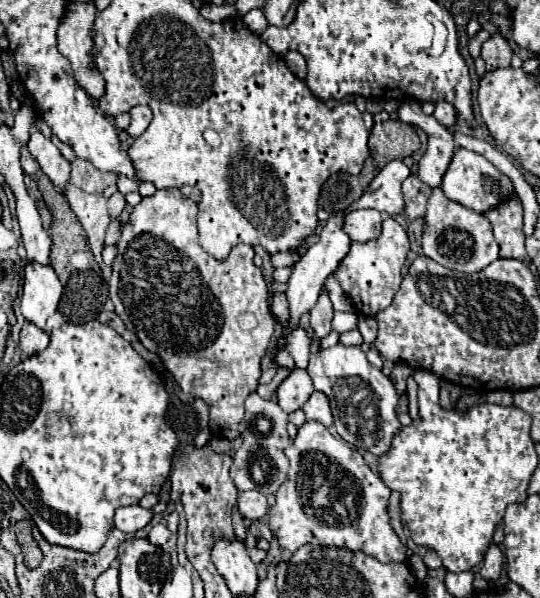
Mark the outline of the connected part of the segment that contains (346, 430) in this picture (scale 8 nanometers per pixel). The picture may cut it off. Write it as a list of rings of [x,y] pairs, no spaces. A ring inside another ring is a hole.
[[[338,342],[336,346],[316,352],[314,358],[310,358],[308,374],[314,388],[328,396],[340,438],[374,456],[388,452],[392,436],[400,430],[400,422],[396,418],[398,394],[392,380],[368,362],[366,352],[360,346],[342,346],[342,342]]]

